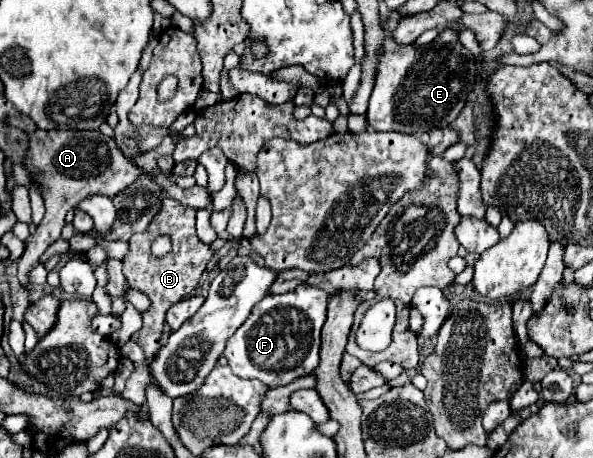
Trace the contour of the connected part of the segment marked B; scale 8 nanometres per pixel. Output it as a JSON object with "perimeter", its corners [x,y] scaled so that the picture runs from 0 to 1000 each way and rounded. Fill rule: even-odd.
{"perimeter":[[[277,430],[273,448],[270,448],[270,461],[260,469],[260,478],[246,496],[246,504],[233,509],[233,513],[226,513],[219,522],[219,548],[206,566],[206,574],[209,574],[209,605],[212,605],[216,622],[223,631],[239,635],[253,653],[253,670],[239,683],[243,714],[223,740],[223,745],[229,745],[229,749],[236,749],[243,758],[246,788],[236,801],[229,801],[229,810],[212,832],[212,849],[206,858],[206,871],[216,871],[216,876],[223,876],[229,884],[243,884],[246,880],[246,845],[253,841],[250,793],[253,793],[253,779],[260,779],[260,771],[273,758],[270,727],[273,727],[273,710],[277,710],[277,692],[280,692],[283,670],[327,640],[341,596],[347,592],[354,566],[361,561],[361,548],[334,522],[327,483],[331,483],[331,461],[327,456],[314,456],[310,448],[300,448],[300,439],[287,439],[283,430]],[[270,513],[283,513],[287,517],[290,544],[277,561],[266,566],[266,561],[256,557],[253,535]]]}

